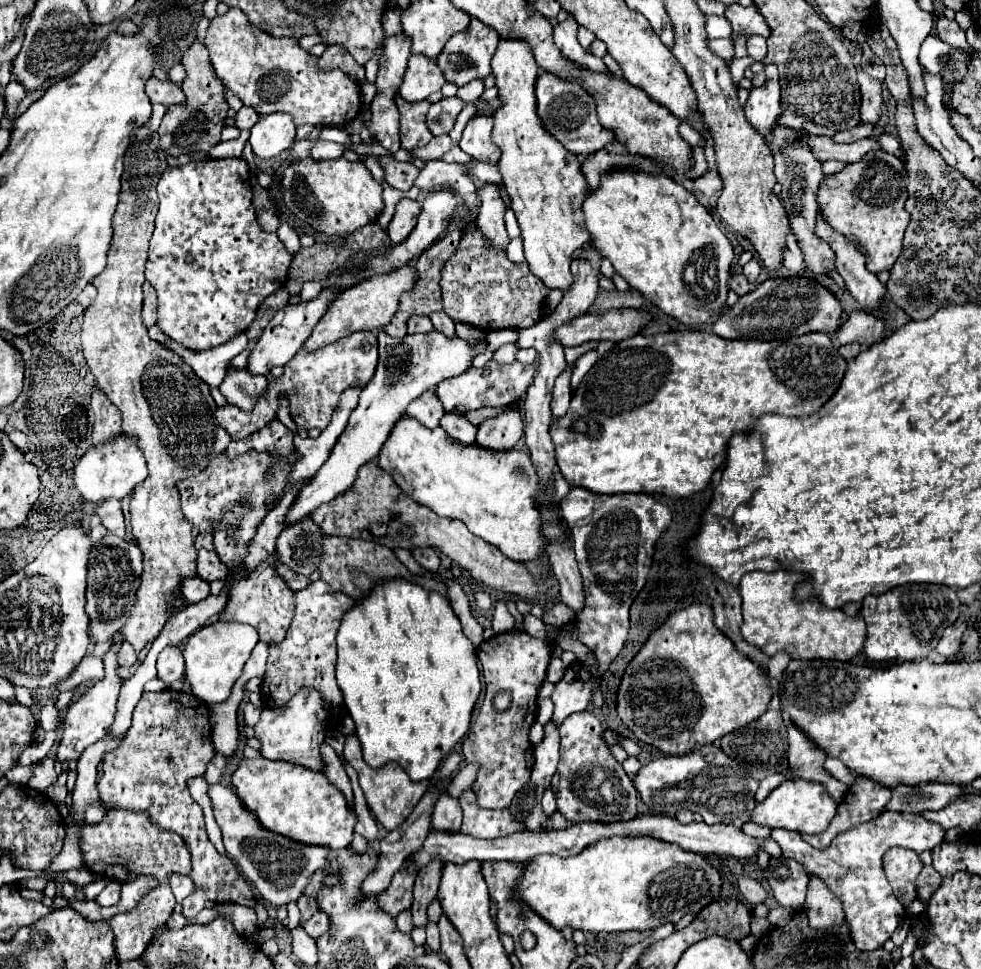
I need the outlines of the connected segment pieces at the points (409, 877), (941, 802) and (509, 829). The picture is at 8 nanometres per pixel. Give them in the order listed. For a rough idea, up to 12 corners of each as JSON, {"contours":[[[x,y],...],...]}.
{"contours":[[[399,869],[377,897],[381,911],[397,917],[411,907],[415,871]],[[959,785],[893,787],[885,811],[939,811]],[[471,793],[459,797],[461,831],[495,839],[521,831],[509,811],[479,809]]]}

